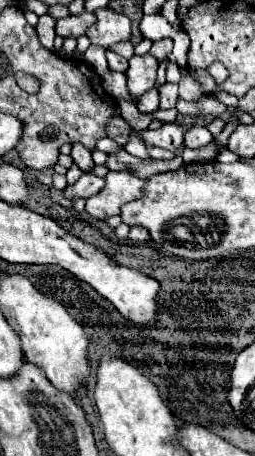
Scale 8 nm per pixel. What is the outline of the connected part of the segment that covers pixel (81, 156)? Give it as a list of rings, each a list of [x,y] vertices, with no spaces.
[[[73,144],[73,152],[71,152],[71,158],[75,160],[75,164],[79,166],[81,172],[91,172],[95,162],[91,158],[91,152],[85,148],[85,146],[79,146],[79,144]]]

